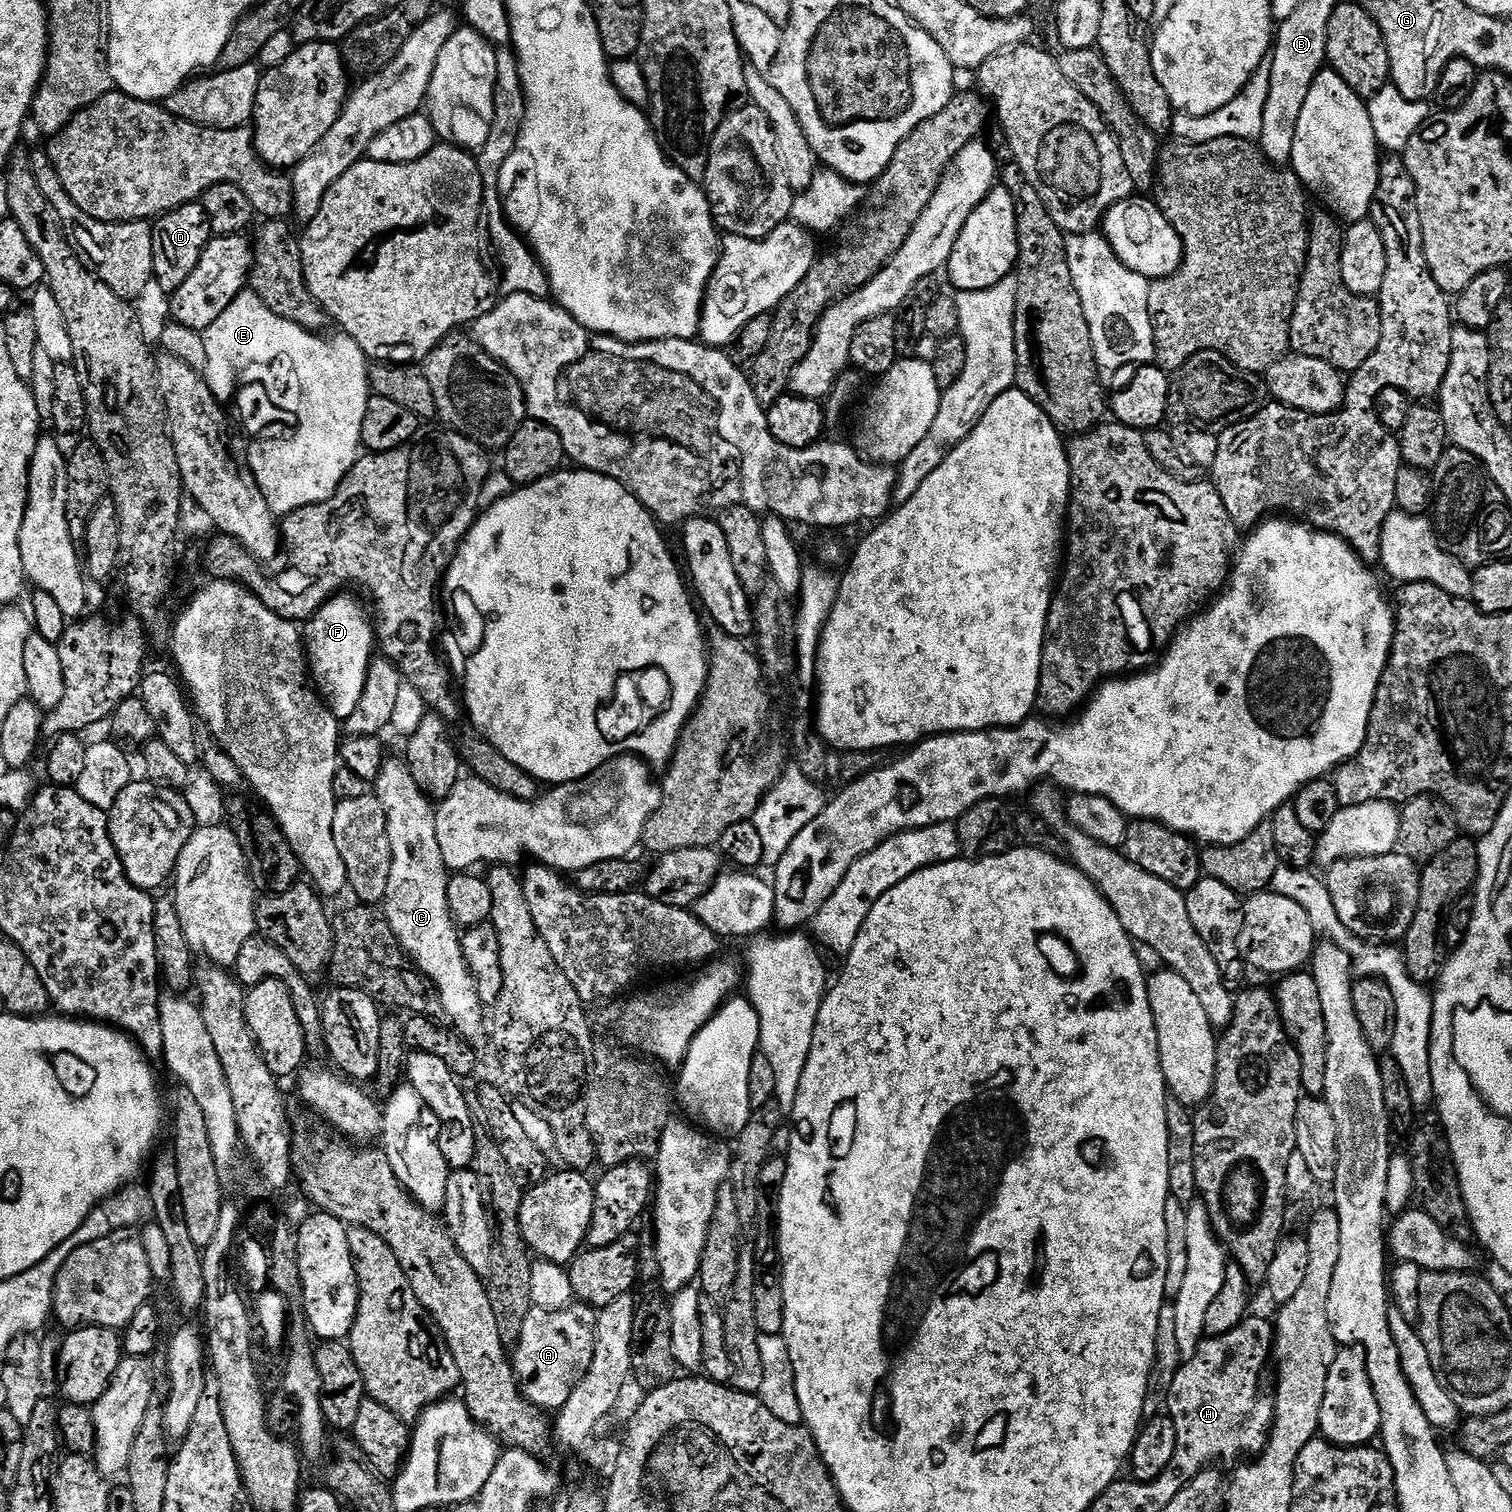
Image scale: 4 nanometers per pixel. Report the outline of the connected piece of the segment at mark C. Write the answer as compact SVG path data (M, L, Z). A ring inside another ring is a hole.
M385 759L378 778L374 781L374 795L381 800L385 808L386 830L388 831L390 862L389 881L382 901L382 911L390 930L398 938L402 950L410 957L412 963L426 977L440 996L440 1007L443 1015L448 1015L451 1027L459 1032L465 1040L476 1042L480 1035L486 1032L486 1008L480 1002L480 987L468 969L466 944L452 921L448 905L448 877L450 870L444 864L442 849L438 846L438 830L436 829L436 808L433 801L425 796L423 790L414 782L414 774L410 774L407 763L403 759Z

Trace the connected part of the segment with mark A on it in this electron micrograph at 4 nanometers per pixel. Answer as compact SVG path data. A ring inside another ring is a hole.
M576 1302L553 1312L532 1307L530 1314L526 1314L520 1343L514 1348L514 1367L516 1379L520 1382L520 1394L534 1407L559 1410L570 1398L591 1364L597 1313L597 1309Z

